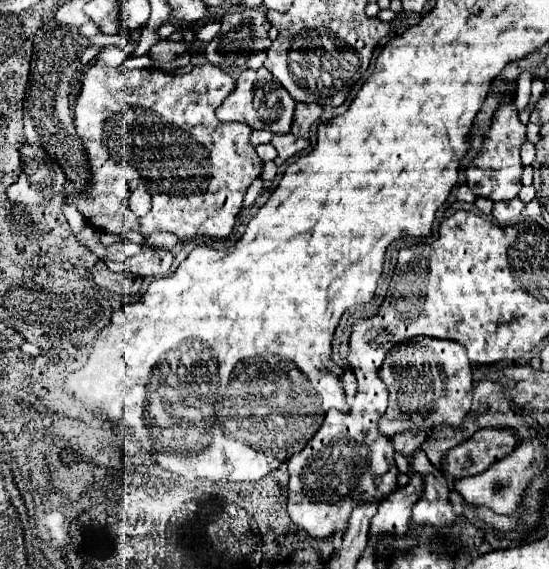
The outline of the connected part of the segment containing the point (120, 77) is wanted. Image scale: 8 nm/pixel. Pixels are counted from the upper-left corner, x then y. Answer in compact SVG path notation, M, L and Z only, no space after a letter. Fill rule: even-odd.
M92 65L84 79L82 79L82 91L74 103L74 127L78 137L82 139L84 147L86 147L86 157L88 157L88 165L90 165L90 185L88 191L78 193L74 191L70 197L76 203L78 211L86 217L86 221L100 229L100 231L108 231L108 233L122 233L122 229L130 229L130 231L138 231L142 235L150 235L154 231L172 231L178 237L192 237L194 233L202 233L202 235L210 235L210 237L228 237L232 233L232 227L236 223L236 215L242 209L242 199L246 195L246 189L250 187L250 183L254 179L260 177L262 173L262 161L256 153L256 149L250 145L250 133L252 129L246 123L224 123L220 119L216 119L216 109L222 103L222 99L234 89L236 83L236 75L220 69L216 65L196 65L192 69L192 73L188 75L170 75L166 71L160 69L132 69L132 71L120 71L118 67L104 67L104 65ZM138 181L150 181L150 197L152 197L152 211L146 217L134 217L134 213L130 211L130 195L132 195L132 185L136 185Z

